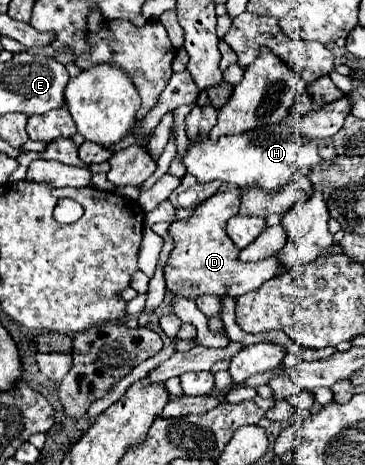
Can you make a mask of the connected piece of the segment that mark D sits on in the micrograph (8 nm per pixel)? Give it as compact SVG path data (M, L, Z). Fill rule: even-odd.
M224 190L202 202L190 218L170 224L168 234L174 240L174 248L164 264L166 292L170 296L184 296L188 300L196 300L204 294L238 298L250 290L260 288L266 280L278 274L280 264L276 258L260 262L238 262L240 248L234 248L234 242L230 242L224 230L226 222L238 212L238 206L240 190Z

